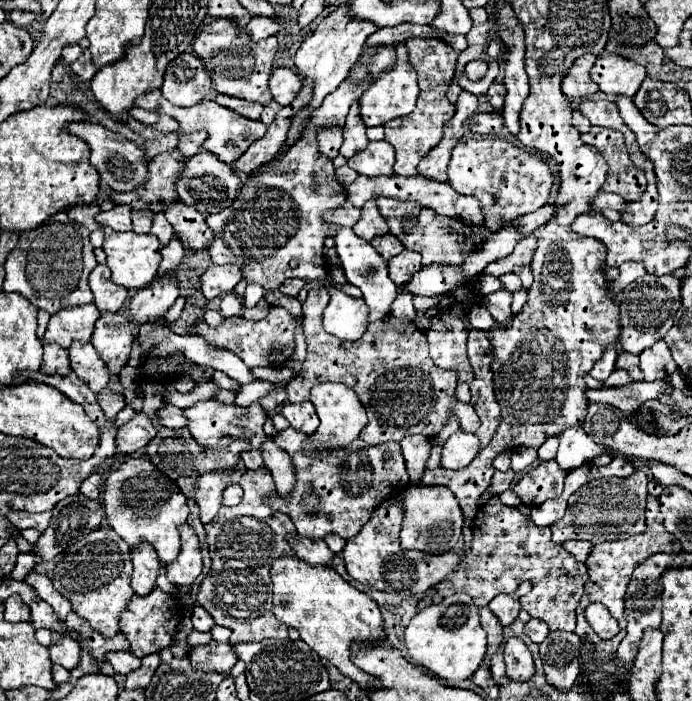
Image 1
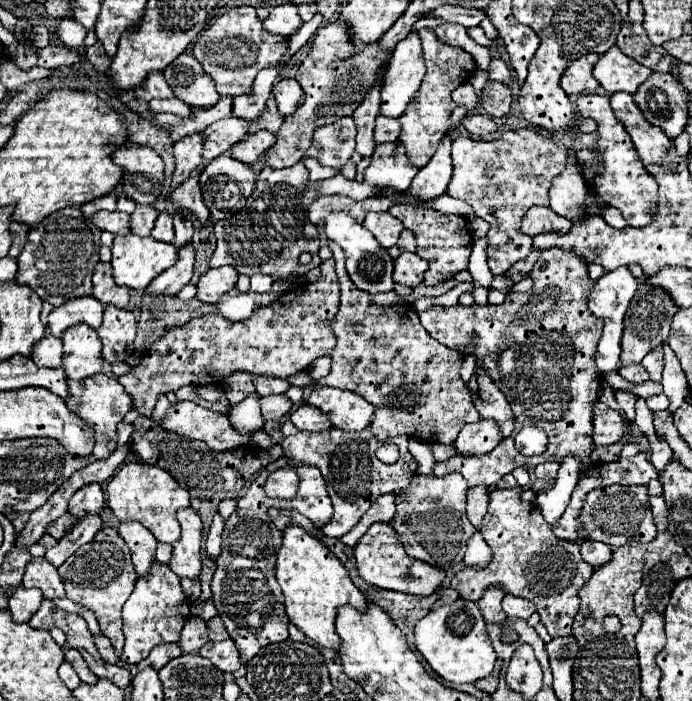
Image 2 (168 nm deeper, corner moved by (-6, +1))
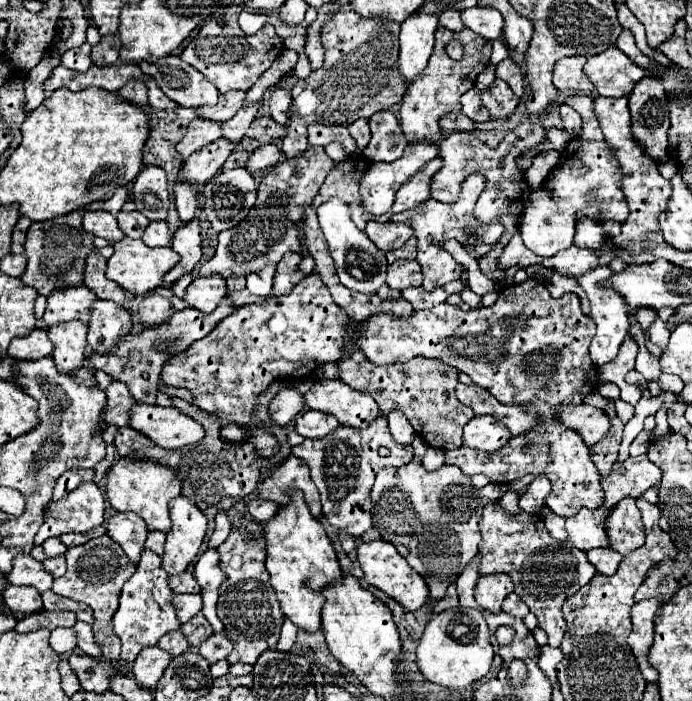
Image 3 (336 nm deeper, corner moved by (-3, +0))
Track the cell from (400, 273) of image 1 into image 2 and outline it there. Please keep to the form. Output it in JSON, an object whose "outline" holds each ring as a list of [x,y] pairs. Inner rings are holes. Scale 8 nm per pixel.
{"outline":[[[402,253],[398,259],[394,259],[394,281],[400,285],[416,287],[424,279],[424,271],[428,269],[428,263],[418,257],[416,253]]]}

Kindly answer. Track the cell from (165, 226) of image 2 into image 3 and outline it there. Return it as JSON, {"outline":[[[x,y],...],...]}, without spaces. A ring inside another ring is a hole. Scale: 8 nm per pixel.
{"outline":[[[151,222],[147,226],[147,230],[143,232],[141,240],[147,244],[147,246],[169,246],[171,238],[169,238],[169,230],[167,230],[167,224],[165,222]]]}

